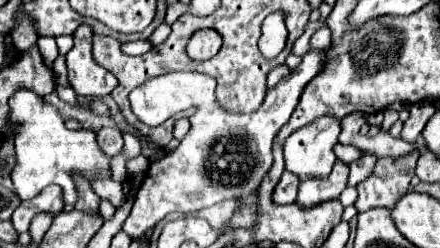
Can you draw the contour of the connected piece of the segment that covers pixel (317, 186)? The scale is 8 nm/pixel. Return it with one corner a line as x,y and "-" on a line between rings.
338,160
328,178
300,182
296,204
300,208
312,208
314,204
322,204
324,200
334,200
340,196
346,182
348,182
348,166

